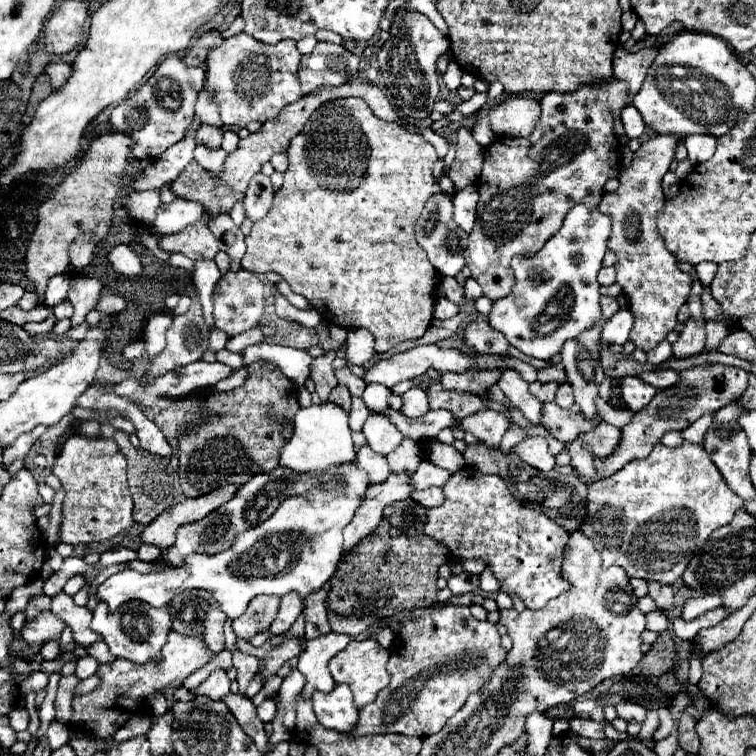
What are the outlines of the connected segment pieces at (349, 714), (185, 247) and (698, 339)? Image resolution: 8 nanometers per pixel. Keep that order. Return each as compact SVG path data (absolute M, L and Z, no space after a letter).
M344 683L336 685L330 693L316 691L312 695L312 705L318 723L326 729L348 733L358 721L358 707L352 703L350 687Z
M198 221L188 225L188 229L180 233L160 237L160 249L168 253L178 251L190 259L202 259L202 257L212 259L218 251L218 243L212 231L208 229L208 225L204 221Z
M694 279L692 291L688 297L690 307L690 319L684 323L684 329L680 331L678 341L672 345L672 351L676 357L688 357L704 351L706 343L706 319L702 313L702 283Z

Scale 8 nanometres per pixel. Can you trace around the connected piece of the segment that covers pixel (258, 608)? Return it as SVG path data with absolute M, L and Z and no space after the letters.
M268 595L254 597L250 601L248 609L232 621L234 633L242 639L250 639L252 635L256 635L260 631L266 631L270 621L278 613L278 605L280 605L278 597L268 597Z

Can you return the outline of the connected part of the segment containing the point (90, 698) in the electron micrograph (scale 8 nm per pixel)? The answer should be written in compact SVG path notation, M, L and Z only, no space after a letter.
M172 631L168 635L168 641L166 641L164 649L162 649L160 665L136 665L136 663L124 661L124 659L116 659L114 663L100 665L98 675L102 677L102 685L88 695L74 697L74 701L72 701L74 717L72 717L70 723L72 723L72 727L74 725L86 727L90 733L94 733L100 739L108 739L110 735L114 735L124 723L130 720L132 711L136 707L134 703L138 703L140 699L150 697L154 691L162 691L167 698L168 710L164 717L154 717L152 719L152 729L148 733L148 741L150 741L152 753L172 753L170 731L172 731L172 706L176 701L173 696L174 689L178 689L190 673L194 673L202 665L206 665L212 657L214 657L214 653L206 647L202 635L188 637L188 635Z

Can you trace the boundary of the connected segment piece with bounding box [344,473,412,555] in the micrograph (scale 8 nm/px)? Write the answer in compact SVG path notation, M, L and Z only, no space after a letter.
M400 473L400 475L390 475L384 483L376 487L368 487L366 493L368 495L356 509L354 519L344 529L344 555L348 555L362 539L372 535L382 521L382 509L390 503L408 499L412 487L410 479L404 473Z

